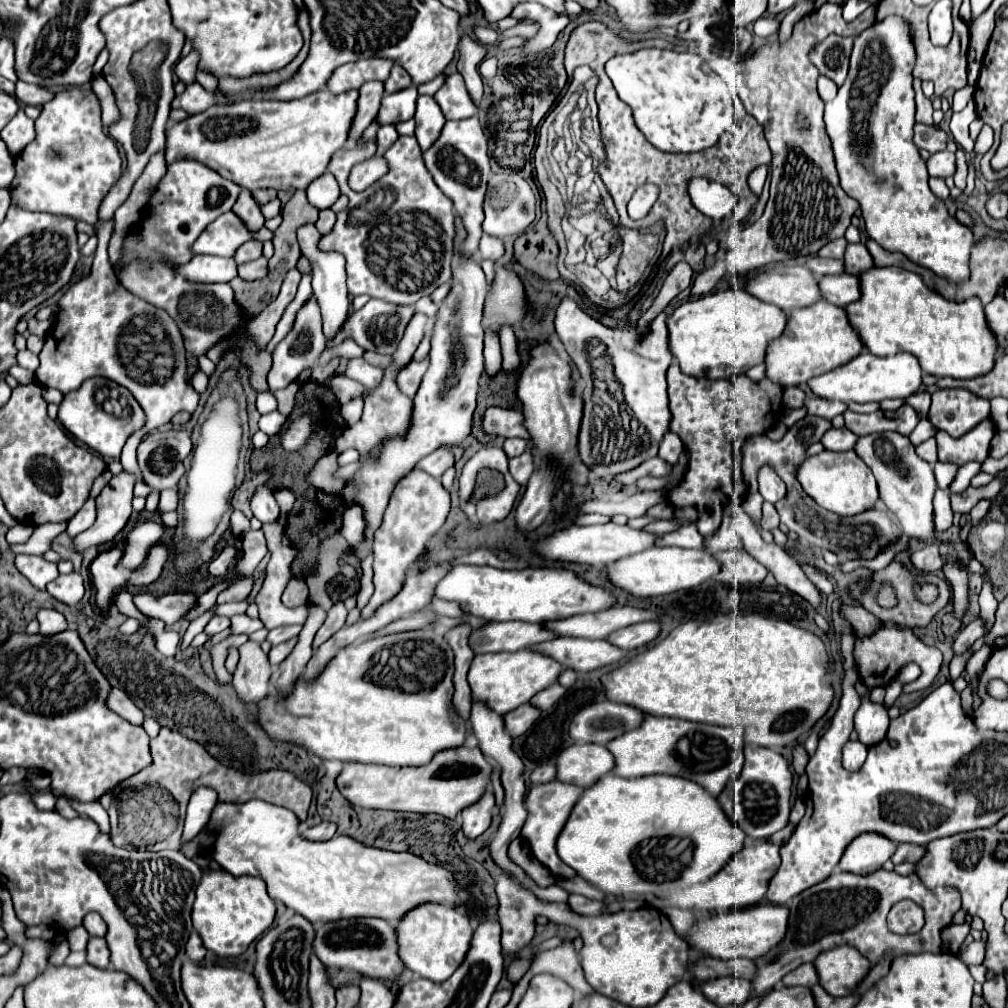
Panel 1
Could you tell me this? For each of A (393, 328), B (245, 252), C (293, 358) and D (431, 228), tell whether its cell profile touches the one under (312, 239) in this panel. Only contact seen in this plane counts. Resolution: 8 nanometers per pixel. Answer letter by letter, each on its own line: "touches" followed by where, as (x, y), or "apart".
A: touches (341, 328)
B: apart
C: touches (320, 316)
D: touches (344, 260)

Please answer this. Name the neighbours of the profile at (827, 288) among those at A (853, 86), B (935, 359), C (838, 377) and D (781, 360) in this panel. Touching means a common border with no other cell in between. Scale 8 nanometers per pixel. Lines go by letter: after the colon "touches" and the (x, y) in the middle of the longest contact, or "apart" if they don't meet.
A: apart
B: touches (859, 291)
C: apart
D: touches (832, 303)

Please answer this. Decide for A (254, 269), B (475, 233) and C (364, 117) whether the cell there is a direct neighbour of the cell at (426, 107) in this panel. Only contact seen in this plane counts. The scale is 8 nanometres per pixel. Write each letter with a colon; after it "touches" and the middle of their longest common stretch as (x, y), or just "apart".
A: apart
B: touches (437, 138)
C: apart

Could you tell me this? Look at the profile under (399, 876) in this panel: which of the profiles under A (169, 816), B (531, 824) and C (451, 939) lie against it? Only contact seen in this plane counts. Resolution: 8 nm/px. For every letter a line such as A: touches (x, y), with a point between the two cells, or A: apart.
A: touches (266, 802)
B: apart
C: touches (421, 904)

